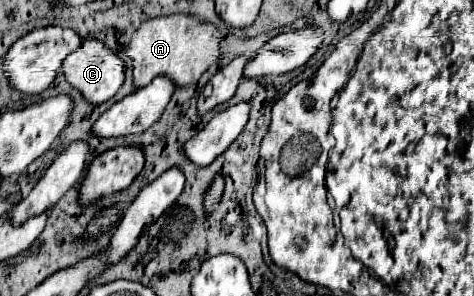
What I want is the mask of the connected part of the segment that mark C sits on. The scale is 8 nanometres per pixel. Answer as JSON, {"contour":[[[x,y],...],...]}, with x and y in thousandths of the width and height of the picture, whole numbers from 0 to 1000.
{"contour":[[[179,132],[171,139],[167,166],[154,172],[137,206],[133,206],[133,247],[137,267],[146,274],[146,287],[154,287],[184,341],[200,341],[200,348],[222,348],[230,341],[251,294],[259,287],[259,260],[264,260],[264,220],[259,206],[213,139],[205,132]]]}

